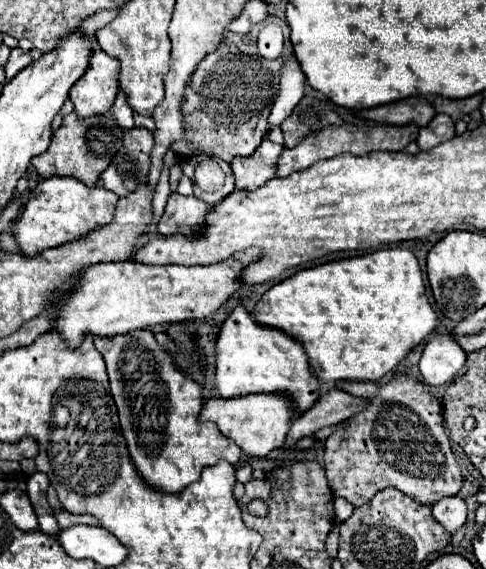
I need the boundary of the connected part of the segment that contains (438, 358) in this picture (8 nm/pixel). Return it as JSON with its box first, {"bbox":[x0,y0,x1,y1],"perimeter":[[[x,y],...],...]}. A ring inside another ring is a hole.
{"bbox":[420,335,466,387],"perimeter":[[[434,335],[420,357],[420,375],[426,385],[440,387],[450,383],[466,363],[464,349],[452,335]]]}

